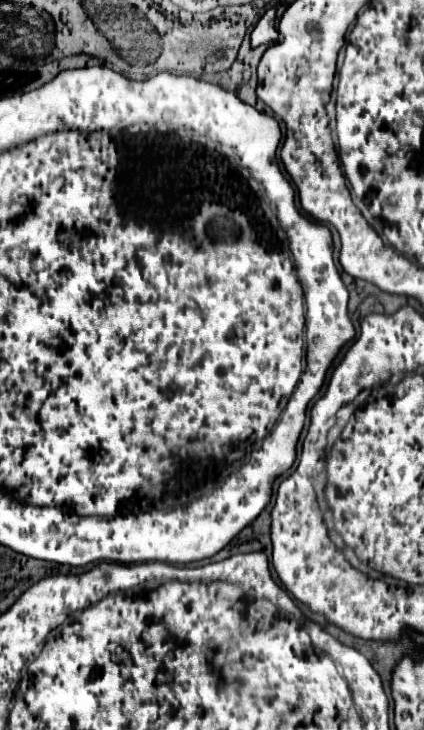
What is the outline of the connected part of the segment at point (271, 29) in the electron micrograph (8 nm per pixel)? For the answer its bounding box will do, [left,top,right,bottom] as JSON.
[250,7,278,47]

